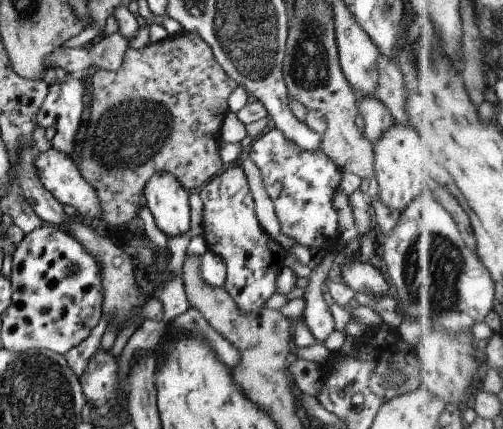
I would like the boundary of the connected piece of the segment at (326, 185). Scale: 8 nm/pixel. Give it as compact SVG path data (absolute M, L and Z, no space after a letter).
M276 128L253 141L249 158L261 173L266 193L274 204L281 232L296 244L330 251L341 245L339 221L333 199L339 191L343 172L321 151L302 151Z

